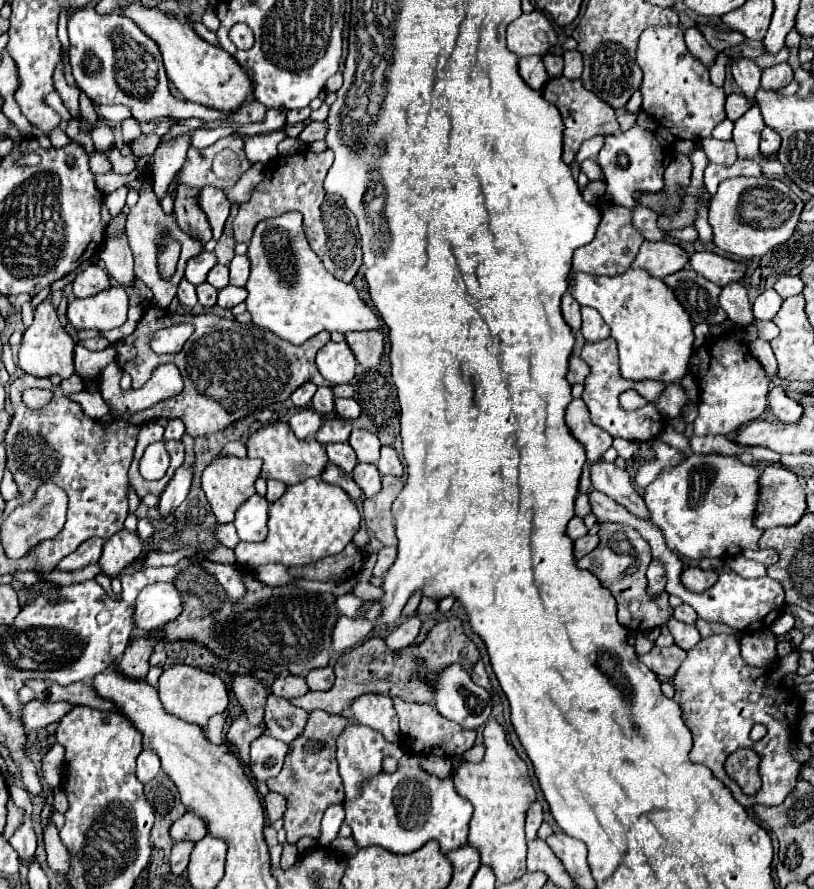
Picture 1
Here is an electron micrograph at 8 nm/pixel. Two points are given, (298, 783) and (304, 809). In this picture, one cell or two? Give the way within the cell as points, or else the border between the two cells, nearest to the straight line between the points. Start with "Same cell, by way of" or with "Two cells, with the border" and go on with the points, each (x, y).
Same cell, by way of (307, 795)

